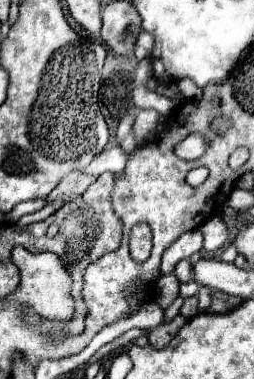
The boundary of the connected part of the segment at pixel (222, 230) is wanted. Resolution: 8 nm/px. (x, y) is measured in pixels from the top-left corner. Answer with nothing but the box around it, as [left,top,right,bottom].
[200,217,228,251]

